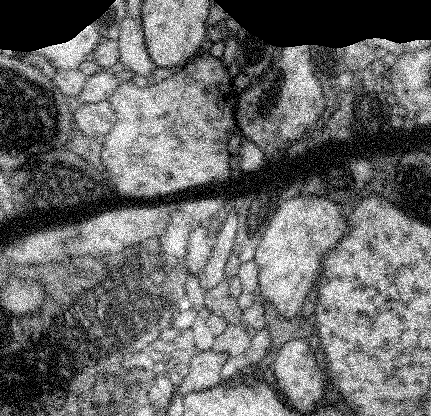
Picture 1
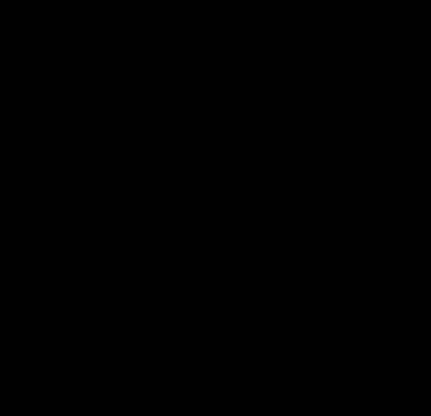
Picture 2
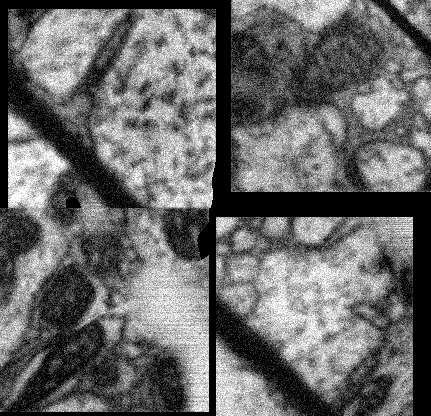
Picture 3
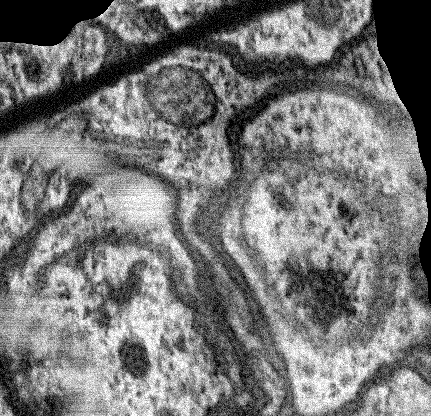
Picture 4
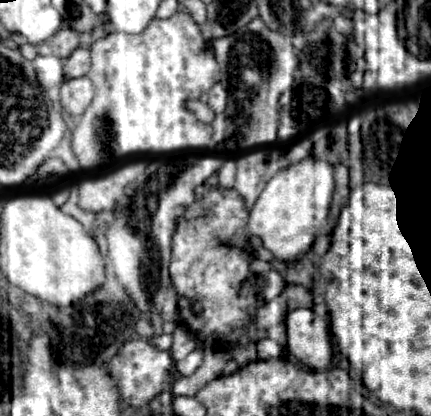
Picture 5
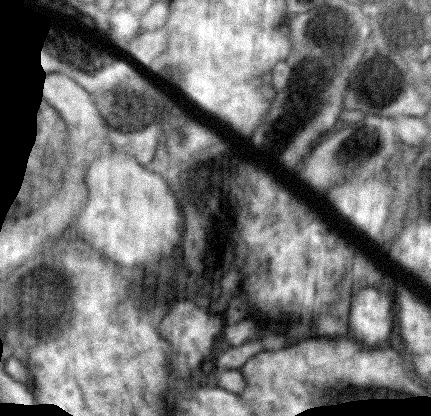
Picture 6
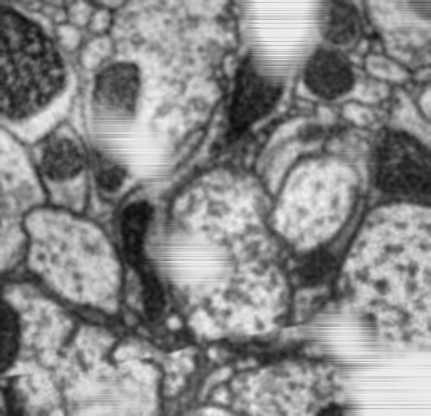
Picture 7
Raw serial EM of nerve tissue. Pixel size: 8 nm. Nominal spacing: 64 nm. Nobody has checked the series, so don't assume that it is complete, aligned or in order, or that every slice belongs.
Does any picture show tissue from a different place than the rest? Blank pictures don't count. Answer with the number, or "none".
4

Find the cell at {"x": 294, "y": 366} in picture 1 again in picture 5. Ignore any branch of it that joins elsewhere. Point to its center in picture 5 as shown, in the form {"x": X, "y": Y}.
{"x": 307, "y": 332}

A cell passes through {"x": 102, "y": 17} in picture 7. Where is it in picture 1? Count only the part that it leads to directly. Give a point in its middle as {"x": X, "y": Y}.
{"x": 100, "y": 87}

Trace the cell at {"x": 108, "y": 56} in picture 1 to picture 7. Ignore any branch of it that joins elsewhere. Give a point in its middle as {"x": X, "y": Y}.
{"x": 79, "y": 12}

